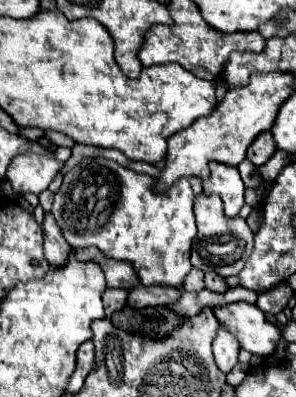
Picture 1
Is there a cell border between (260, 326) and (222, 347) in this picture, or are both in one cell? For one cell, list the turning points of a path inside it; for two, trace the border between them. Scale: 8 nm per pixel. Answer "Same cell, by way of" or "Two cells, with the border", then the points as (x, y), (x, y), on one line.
Two cells, with the border (220, 325), (227, 327), (237, 337), (237, 340), (239, 341), (240, 347), (242, 349)

